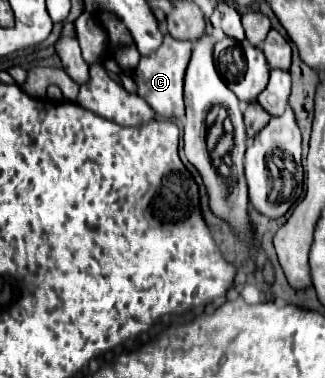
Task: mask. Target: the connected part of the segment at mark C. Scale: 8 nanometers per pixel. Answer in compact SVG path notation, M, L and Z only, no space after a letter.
M165 34L161 52L157 52L157 56L139 60L139 66L135 68L137 94L141 94L141 98L147 100L147 104L157 112L157 116L169 118L169 120L177 120L185 116L183 78L185 78L189 58L191 58L191 42L179 42L179 40L173 40L169 34Z

